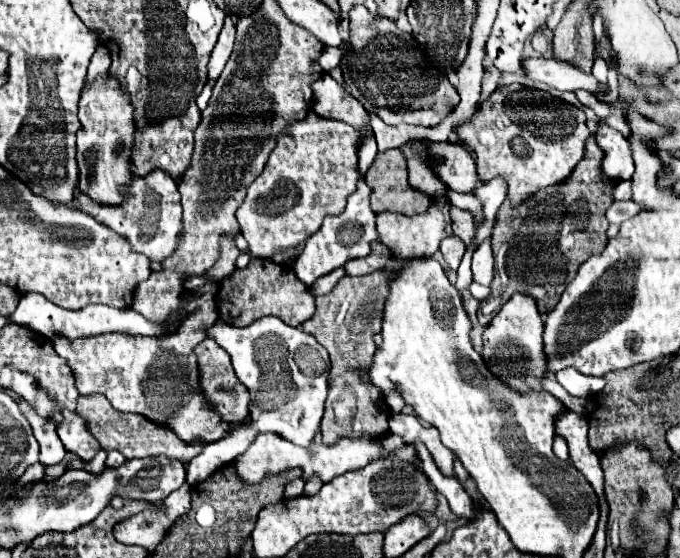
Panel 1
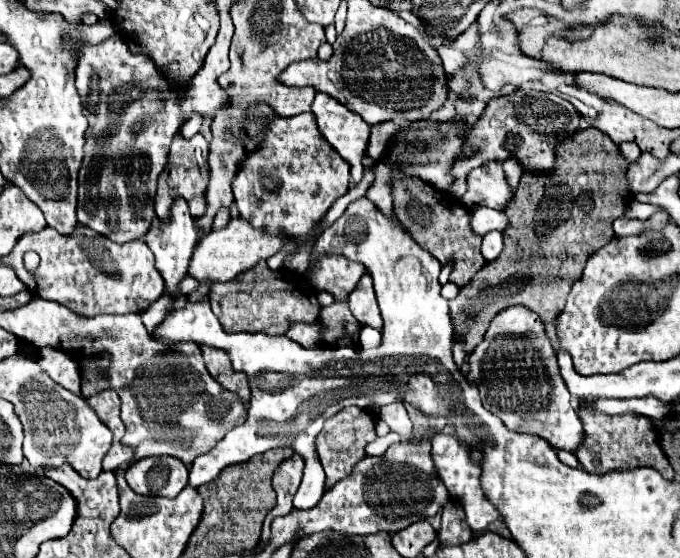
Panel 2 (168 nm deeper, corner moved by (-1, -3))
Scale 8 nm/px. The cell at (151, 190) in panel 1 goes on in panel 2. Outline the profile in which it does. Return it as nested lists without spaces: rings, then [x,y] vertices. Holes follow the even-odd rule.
[[[177,199],[175,201],[175,205],[171,207],[171,221],[169,223],[157,221],[157,225],[151,227],[151,231],[145,235],[145,243],[151,247],[151,251],[155,255],[157,271],[161,273],[161,277],[165,281],[165,291],[169,293],[169,297],[173,297],[173,311],[175,309],[183,309],[185,303],[187,303],[187,295],[181,293],[179,283],[187,275],[189,259],[191,259],[193,249],[197,245],[197,231],[195,231],[195,225],[193,225],[193,219],[189,215],[185,199]]]

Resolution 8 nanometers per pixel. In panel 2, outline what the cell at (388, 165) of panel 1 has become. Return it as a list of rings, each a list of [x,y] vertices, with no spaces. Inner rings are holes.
[[[403,173],[393,175],[393,213],[407,227],[411,237],[429,251],[441,265],[451,263],[449,281],[457,287],[465,287],[475,273],[485,265],[481,255],[481,237],[471,229],[469,209],[461,199],[443,193],[421,179],[403,177]]]

